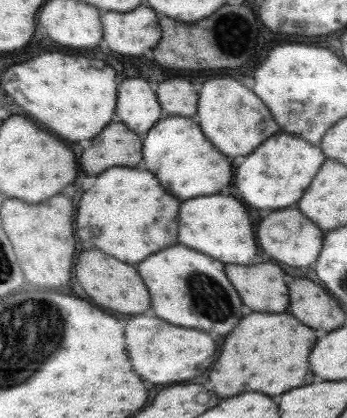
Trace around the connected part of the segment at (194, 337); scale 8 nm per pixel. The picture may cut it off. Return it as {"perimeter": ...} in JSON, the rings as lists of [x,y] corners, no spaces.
{"perimeter":[[[136,315],[128,319],[124,325],[124,341],[126,353],[132,363],[132,369],[140,379],[150,383],[170,385],[172,381],[186,381],[204,373],[204,369],[216,359],[216,345],[210,335],[198,329],[182,329],[176,325],[168,325],[162,319]]]}

